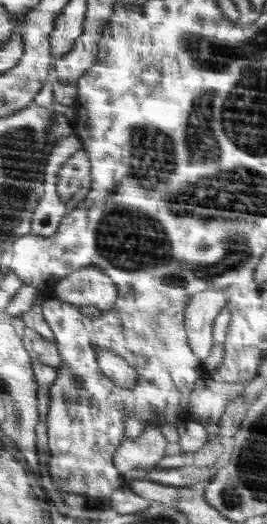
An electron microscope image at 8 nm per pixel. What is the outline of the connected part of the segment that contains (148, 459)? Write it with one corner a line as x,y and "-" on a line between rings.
147,425
137,439
125,439
113,455
115,467
124,474
152,469
165,457
166,439
158,425

